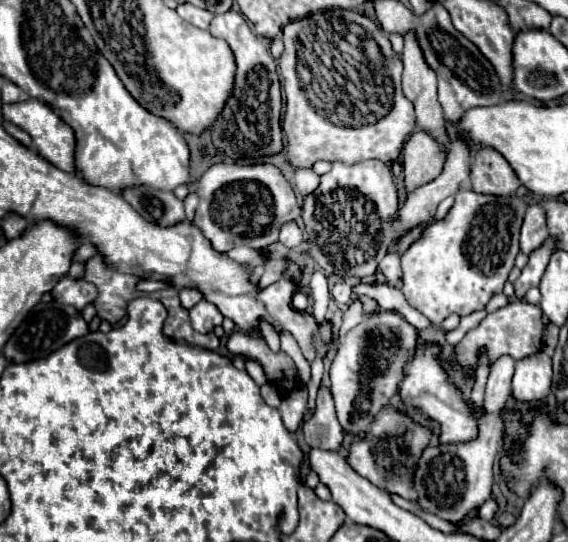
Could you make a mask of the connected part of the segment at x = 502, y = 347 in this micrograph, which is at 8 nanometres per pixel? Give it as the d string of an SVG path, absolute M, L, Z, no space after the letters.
M516 300L504 308L488 314L474 330L466 332L466 336L454 346L452 362L456 362L462 368L462 372L466 372L466 374L472 374L478 368L482 350L486 350L490 364L496 362L504 354L512 356L518 362L522 358L532 356L542 350L542 332L544 332L542 310L534 304L528 304L526 300Z

